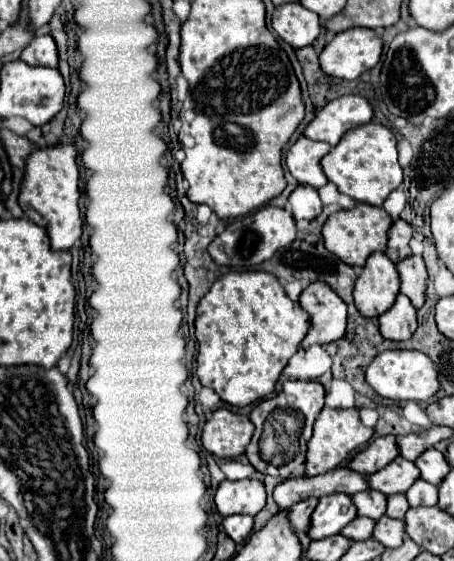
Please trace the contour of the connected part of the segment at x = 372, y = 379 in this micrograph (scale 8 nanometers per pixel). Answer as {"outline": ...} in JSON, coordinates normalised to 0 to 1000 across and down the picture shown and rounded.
{"outline":[[[841,626],[833,629],[806,658],[806,683],[841,708],[868,715],[938,715],[965,697],[960,658],[938,633],[925,626]]]}

